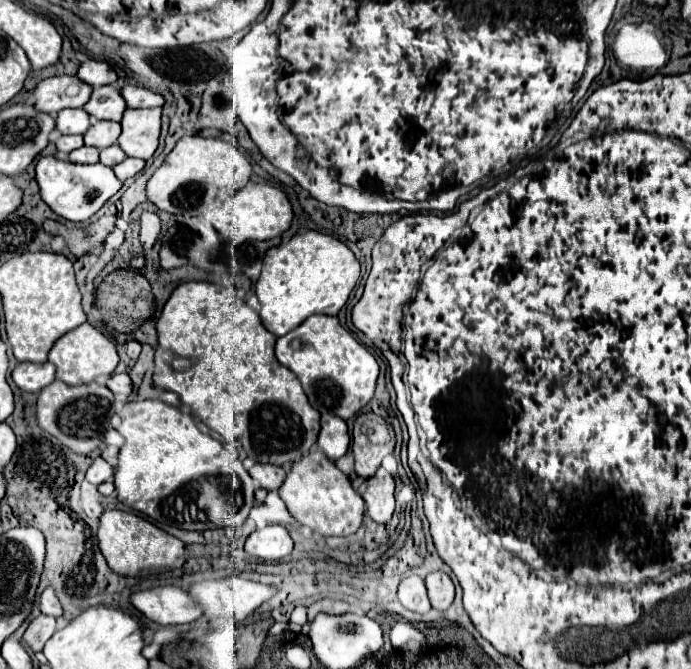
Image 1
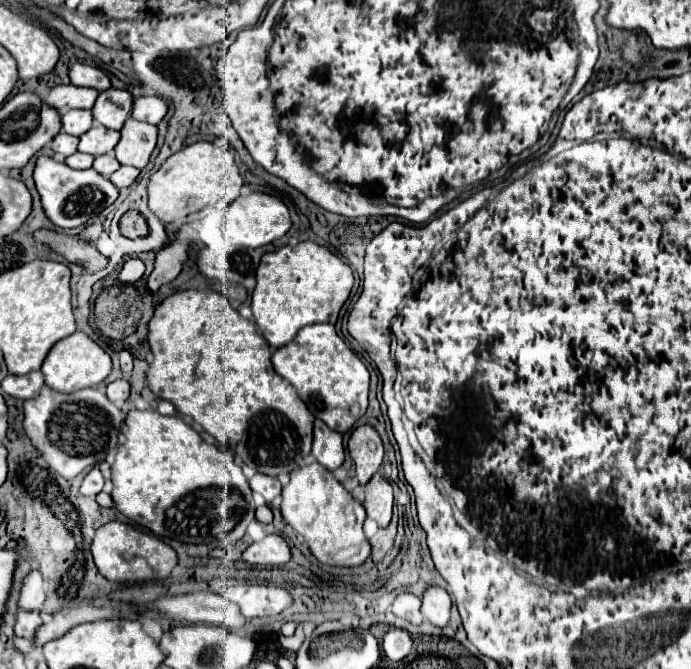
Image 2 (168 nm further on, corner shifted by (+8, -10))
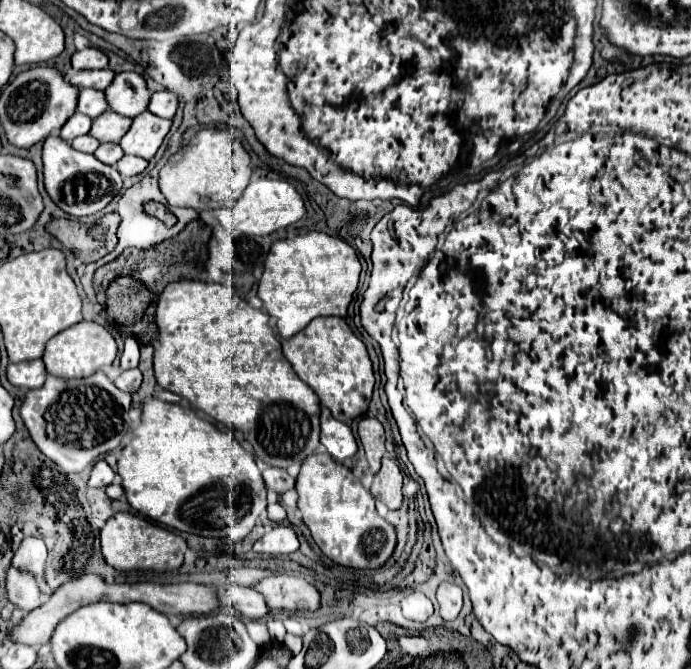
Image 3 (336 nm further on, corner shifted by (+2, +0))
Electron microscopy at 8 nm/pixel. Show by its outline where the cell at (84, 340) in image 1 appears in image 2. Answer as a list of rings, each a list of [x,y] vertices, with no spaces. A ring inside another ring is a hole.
[[[75,331],[73,335],[59,341],[49,351],[49,355],[45,357],[43,367],[41,367],[41,373],[45,375],[45,385],[49,385],[51,389],[55,389],[59,393],[73,393],[73,391],[85,389],[85,387],[93,387],[93,385],[101,383],[103,379],[107,379],[109,371],[111,371],[111,357],[81,331]]]

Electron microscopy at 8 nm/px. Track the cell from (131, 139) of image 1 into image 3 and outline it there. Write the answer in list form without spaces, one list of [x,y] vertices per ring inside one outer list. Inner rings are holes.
[[[145,111],[133,119],[131,129],[123,135],[119,145],[127,155],[137,155],[149,161],[155,157],[169,129],[171,129],[169,119],[161,119],[151,111]]]

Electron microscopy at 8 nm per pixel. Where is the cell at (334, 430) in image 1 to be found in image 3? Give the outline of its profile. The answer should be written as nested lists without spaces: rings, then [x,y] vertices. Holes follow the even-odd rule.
[[[321,407],[321,443],[325,445],[327,453],[339,463],[357,453],[357,443],[351,427],[333,419],[327,407]]]

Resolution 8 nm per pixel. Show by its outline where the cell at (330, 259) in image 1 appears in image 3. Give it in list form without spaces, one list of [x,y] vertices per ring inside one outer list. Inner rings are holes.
[[[311,231],[303,237],[283,239],[283,241],[273,243],[273,247],[267,255],[267,261],[265,261],[263,277],[259,279],[257,295],[263,301],[263,309],[277,321],[277,329],[279,329],[281,337],[289,339],[295,333],[299,333],[301,329],[305,329],[307,323],[311,323],[315,317],[321,317],[321,315],[345,317],[347,307],[353,299],[353,293],[359,285],[359,275],[361,275],[361,263],[359,263],[355,249],[349,243],[345,243],[339,237],[331,237],[327,233]]]

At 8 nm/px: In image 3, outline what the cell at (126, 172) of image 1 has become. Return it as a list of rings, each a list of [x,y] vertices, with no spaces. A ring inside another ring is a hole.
[[[125,155],[119,163],[117,163],[117,169],[123,177],[135,177],[135,175],[141,175],[147,167],[147,161],[141,159],[141,157],[135,157],[135,155]]]

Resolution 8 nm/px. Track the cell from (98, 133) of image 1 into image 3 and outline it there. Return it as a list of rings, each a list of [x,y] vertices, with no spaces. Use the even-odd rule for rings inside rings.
[[[107,109],[103,115],[99,115],[97,119],[93,119],[93,127],[91,127],[91,135],[95,139],[99,139],[101,143],[119,143],[121,137],[129,131],[131,127],[131,117],[123,117],[111,109]]]

